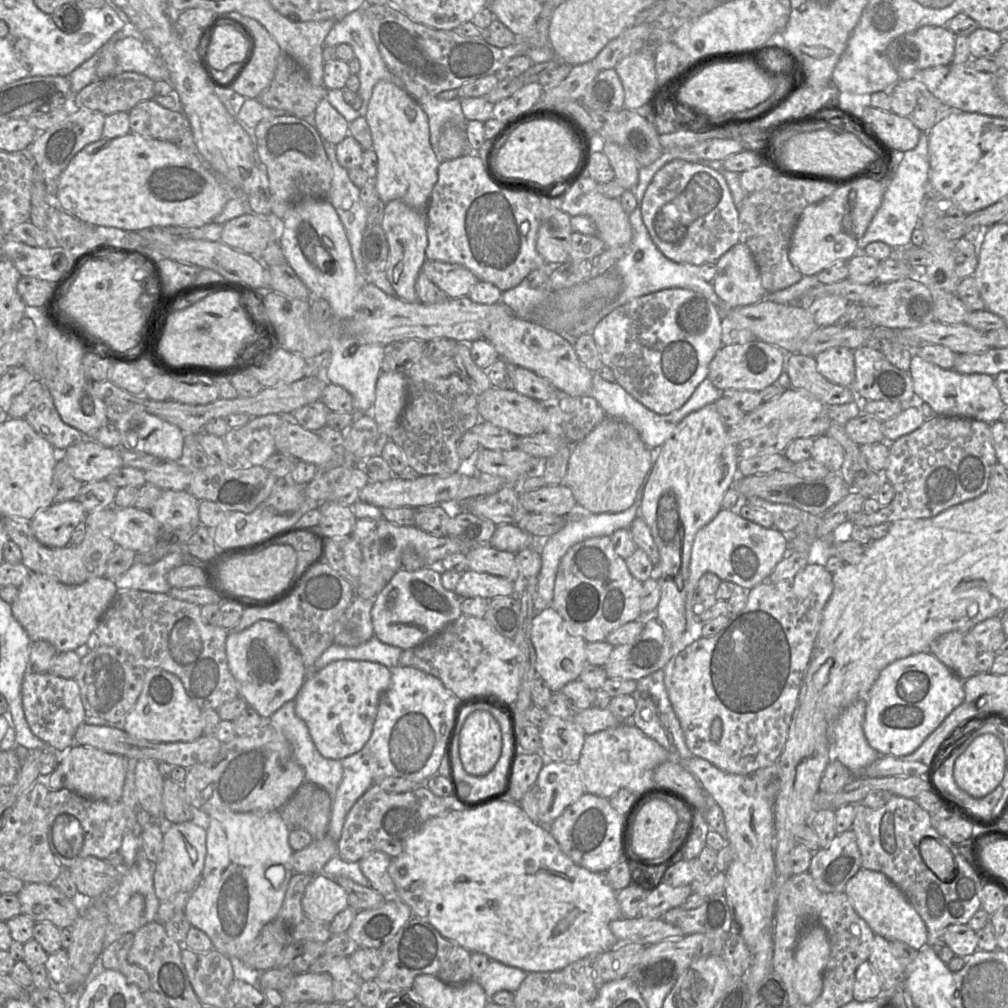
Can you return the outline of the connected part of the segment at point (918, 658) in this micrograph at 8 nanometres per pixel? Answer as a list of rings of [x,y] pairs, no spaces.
[[[930,652],[898,659],[886,666],[868,692],[863,732],[879,756],[914,752],[965,699],[963,680]]]

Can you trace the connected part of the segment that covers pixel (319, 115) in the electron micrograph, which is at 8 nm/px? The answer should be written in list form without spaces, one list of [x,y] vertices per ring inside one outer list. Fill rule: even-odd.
[[[323,98],[317,105],[314,112],[314,127],[322,140],[327,140],[334,145],[349,135],[349,123],[327,98]]]

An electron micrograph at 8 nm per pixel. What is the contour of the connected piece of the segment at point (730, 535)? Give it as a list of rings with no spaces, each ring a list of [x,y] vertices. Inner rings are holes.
[[[721,509],[711,522],[696,533],[693,541],[685,596],[686,630],[694,623],[696,615],[692,610],[693,592],[698,588],[698,582],[705,573],[711,572],[722,581],[733,582],[741,588],[751,590],[769,578],[788,552],[786,534],[774,527],[765,528],[744,519],[731,510]]]

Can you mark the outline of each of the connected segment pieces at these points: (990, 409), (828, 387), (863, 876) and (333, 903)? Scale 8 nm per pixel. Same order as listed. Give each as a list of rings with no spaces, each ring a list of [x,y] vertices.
[[[913,354],[910,362],[915,399],[927,403],[939,416],[966,417],[992,424],[1000,420],[1004,403],[995,378],[987,374],[961,374],[953,369],[943,369]]]
[[[799,353],[787,354],[785,371],[793,389],[804,390],[826,406],[854,401],[848,387],[828,381],[817,371],[815,357]]]
[[[860,868],[847,882],[847,894],[857,914],[863,918],[872,931],[888,941],[900,941],[917,951],[927,946],[927,928],[902,891],[883,873]]]
[[[323,873],[315,875],[308,884],[301,904],[309,919],[326,925],[349,906],[345,890]]]

